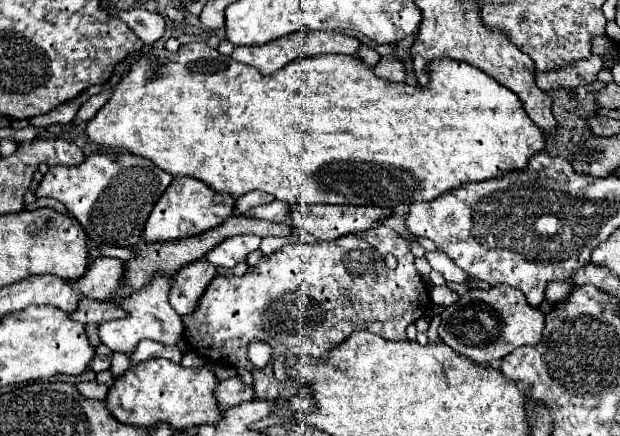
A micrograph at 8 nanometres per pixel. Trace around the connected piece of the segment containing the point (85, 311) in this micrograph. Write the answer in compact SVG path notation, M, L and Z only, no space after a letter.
M84 297L78 305L78 311L74 311L70 315L72 315L72 319L76 319L80 323L92 325L92 323L104 323L110 319L120 319L120 317L126 317L128 313L114 301L96 301L96 299Z

